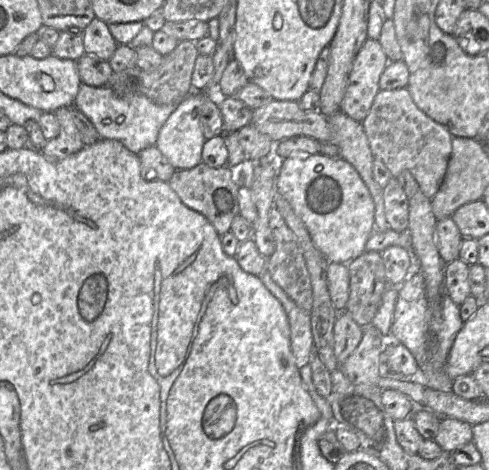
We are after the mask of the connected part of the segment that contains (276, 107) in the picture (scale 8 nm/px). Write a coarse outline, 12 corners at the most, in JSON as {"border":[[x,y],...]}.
{"border":[[272,100],[251,125],[276,144],[293,136],[333,142],[320,111]]}

